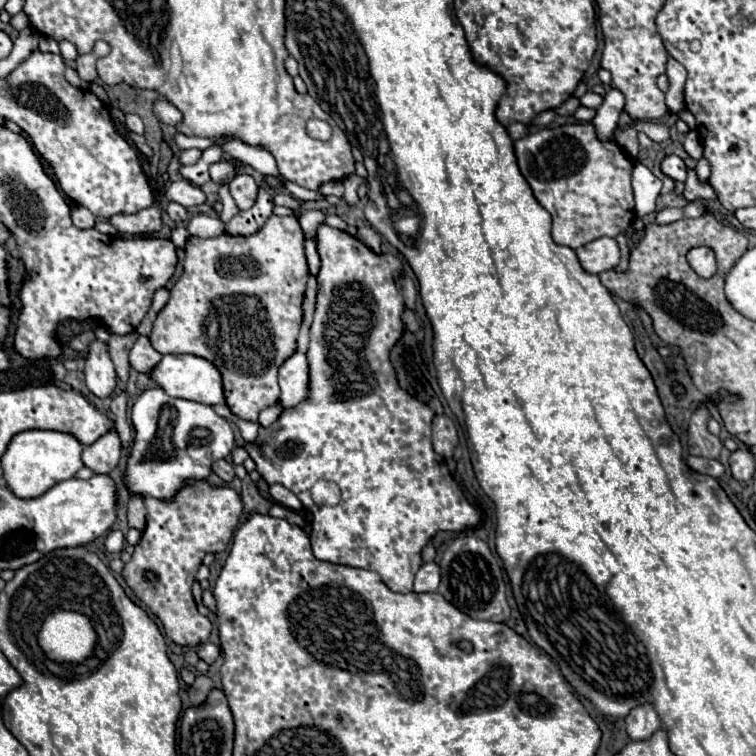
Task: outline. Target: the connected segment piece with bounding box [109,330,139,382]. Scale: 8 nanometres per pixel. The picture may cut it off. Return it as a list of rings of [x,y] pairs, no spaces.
[[[133,330],[133,332],[123,334],[123,336],[111,334],[111,338],[109,338],[109,354],[111,354],[111,360],[115,364],[115,372],[123,382],[127,382],[127,378],[129,378],[129,350],[135,344],[137,336],[139,334]]]

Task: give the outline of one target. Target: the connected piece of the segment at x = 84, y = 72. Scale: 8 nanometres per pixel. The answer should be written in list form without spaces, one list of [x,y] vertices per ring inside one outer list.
[[[93,54],[79,56],[75,62],[77,62],[77,74],[79,74],[79,76],[81,76],[85,82],[93,82],[93,80],[97,80],[95,56],[93,56]]]

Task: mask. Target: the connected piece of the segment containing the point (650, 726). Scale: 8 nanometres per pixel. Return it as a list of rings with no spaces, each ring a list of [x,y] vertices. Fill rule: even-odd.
[[[651,704],[633,708],[629,716],[625,718],[625,724],[627,724],[627,734],[631,740],[647,740],[653,736],[655,730],[661,728],[661,720]]]

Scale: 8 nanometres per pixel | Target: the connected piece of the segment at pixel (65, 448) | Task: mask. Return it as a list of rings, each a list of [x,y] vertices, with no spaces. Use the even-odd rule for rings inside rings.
[[[29,430],[17,434],[1,458],[3,478],[7,482],[7,488],[23,500],[31,500],[45,494],[49,488],[53,488],[63,480],[73,478],[77,470],[83,468],[81,450],[83,446],[79,444],[79,440],[65,432]]]

